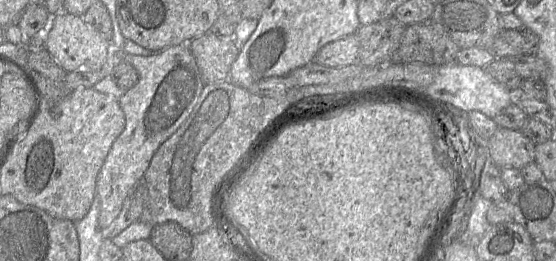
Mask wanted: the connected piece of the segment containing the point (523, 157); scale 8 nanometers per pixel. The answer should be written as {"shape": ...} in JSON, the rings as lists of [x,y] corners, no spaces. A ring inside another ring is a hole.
{"shape":[[[498,127],[488,140],[489,155],[499,168],[522,169],[535,160],[535,145],[520,130]]]}

